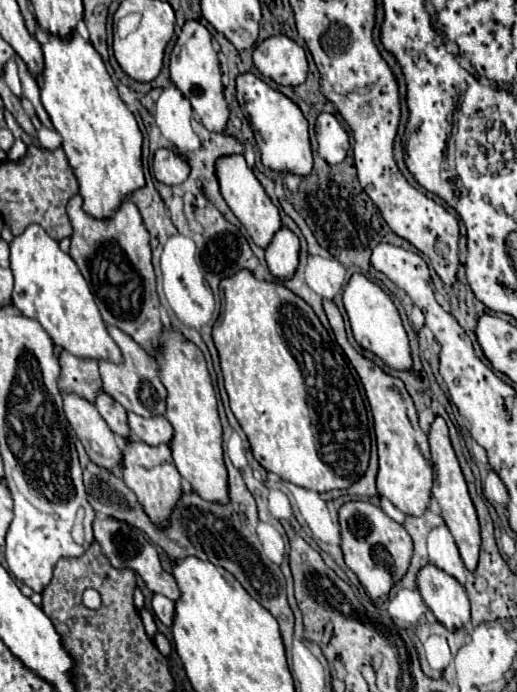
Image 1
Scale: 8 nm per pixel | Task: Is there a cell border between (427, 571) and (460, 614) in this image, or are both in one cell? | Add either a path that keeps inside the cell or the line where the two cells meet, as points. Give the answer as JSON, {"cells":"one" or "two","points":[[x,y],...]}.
{"cells":"one","points":[[436,577],[450,593]]}

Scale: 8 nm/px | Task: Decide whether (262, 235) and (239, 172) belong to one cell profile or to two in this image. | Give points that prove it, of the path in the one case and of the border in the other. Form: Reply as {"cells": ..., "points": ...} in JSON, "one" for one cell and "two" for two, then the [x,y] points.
{"cells":"one","points":[[261,228],[251,220]]}

